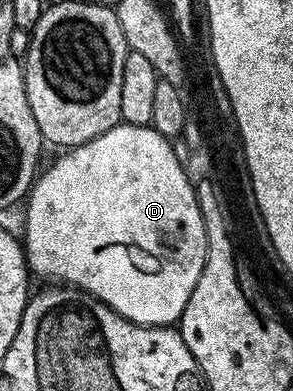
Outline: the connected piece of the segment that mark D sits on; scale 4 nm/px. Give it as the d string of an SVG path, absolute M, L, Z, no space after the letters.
M119 124L111 128L108 132L104 132L100 136L96 136L96 140L88 140L84 144L67 149L50 167L43 169L41 173L35 177L33 186L30 187L28 197L25 199L24 207L26 206L26 238L24 237L24 251L26 253L26 265L29 273L35 279L47 278L45 281L50 284L65 284L74 287L76 290L83 290L86 294L91 294L93 298L98 298L108 308L115 310L120 316L124 316L128 321L135 322L141 326L168 326L173 327L179 321L184 312L184 308L188 304L188 296L192 296L192 288L196 288L196 280L200 280L200 272L204 268L204 260L206 259L206 229L204 228L204 216L200 212L200 204L198 203L198 196L196 193L195 183L190 183L190 178L187 167L182 166L176 156L173 155L173 148L171 146L171 139L166 138L160 132L156 132L154 127L148 126L127 126Z

